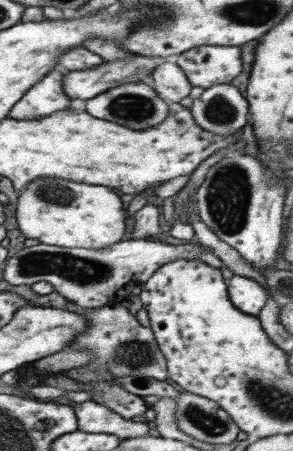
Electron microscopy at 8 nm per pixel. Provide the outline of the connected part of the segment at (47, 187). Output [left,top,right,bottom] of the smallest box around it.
[16,177,127,249]

